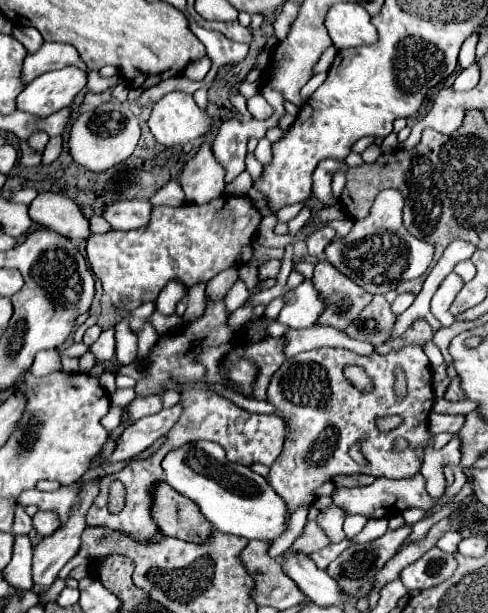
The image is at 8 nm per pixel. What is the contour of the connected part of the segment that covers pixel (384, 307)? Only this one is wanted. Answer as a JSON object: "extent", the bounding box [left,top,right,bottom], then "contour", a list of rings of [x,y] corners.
{"extent":[346,296,396,346],"contour":[[[376,296],[370,306],[358,316],[356,324],[350,324],[346,328],[346,334],[356,340],[370,342],[374,346],[382,346],[390,340],[394,324],[396,324],[396,314],[392,312],[390,302],[384,296]]]}

